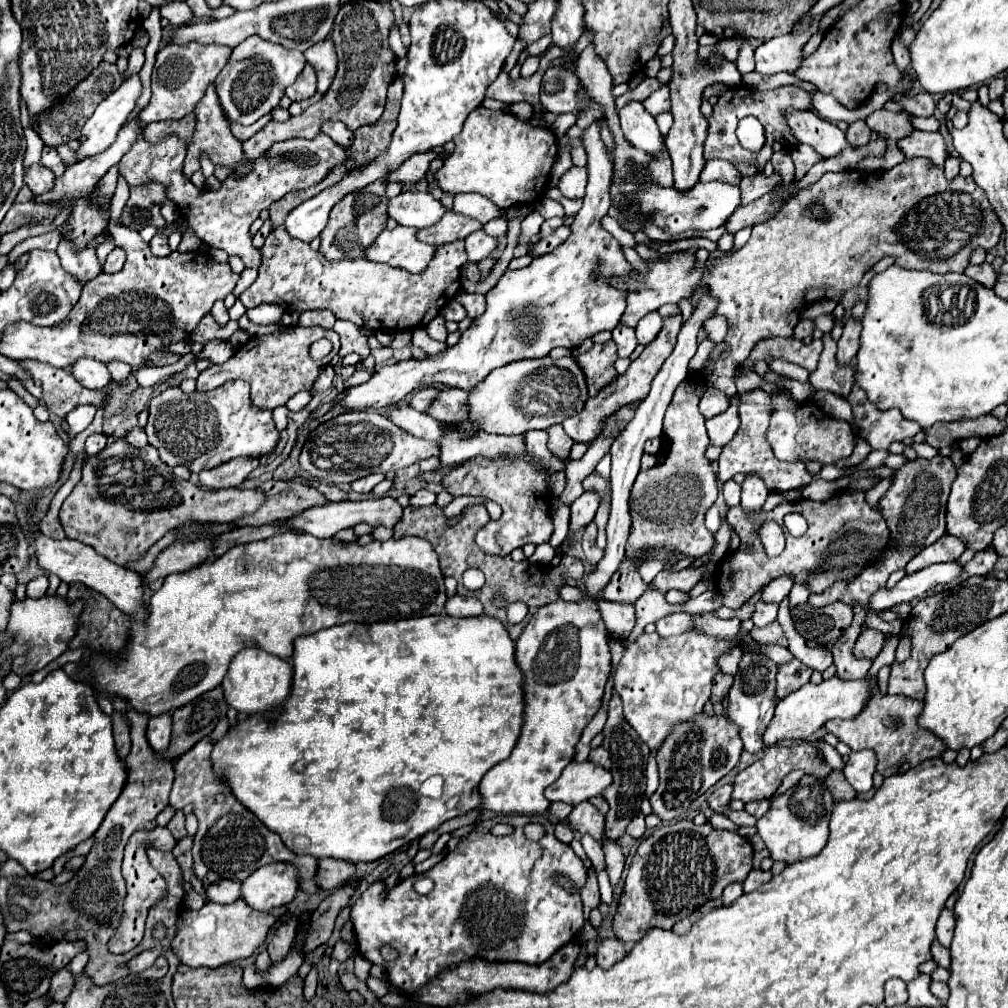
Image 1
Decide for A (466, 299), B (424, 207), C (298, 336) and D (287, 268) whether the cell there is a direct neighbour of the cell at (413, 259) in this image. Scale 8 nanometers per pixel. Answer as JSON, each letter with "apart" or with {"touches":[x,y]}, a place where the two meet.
{"A":"apart","B":{"touches":[407,226]},"C":"apart","D":{"touches":[402,267]}}

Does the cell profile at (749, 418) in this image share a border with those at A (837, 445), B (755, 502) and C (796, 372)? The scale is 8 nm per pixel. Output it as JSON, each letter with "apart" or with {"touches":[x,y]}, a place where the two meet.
{"A":{"touches":[769,444]},"B":{"touches":[761,479]},"C":"apart"}

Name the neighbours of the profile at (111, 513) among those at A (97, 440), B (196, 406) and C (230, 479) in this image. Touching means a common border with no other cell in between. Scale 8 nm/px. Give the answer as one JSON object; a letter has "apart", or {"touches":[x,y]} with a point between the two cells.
{"A":{"touches":[101,450]},"B":{"touches":[159,456]},"C":{"touches":[217,488]}}

